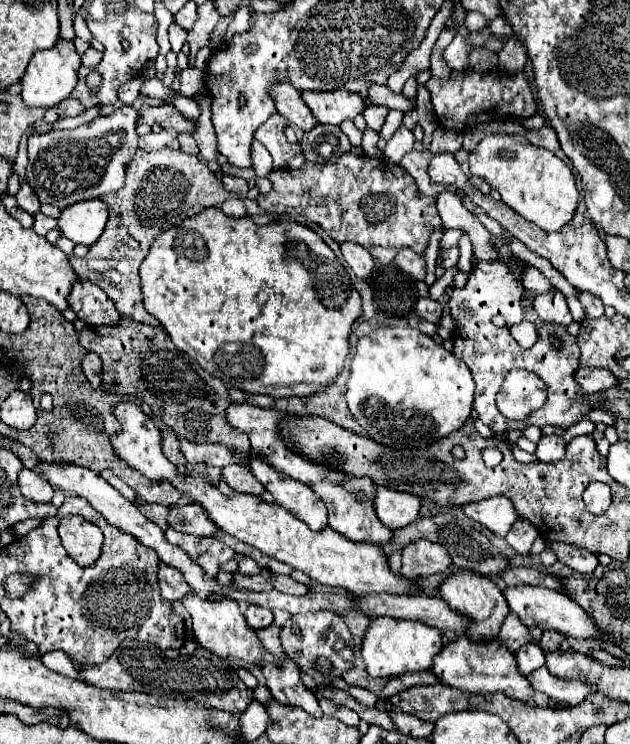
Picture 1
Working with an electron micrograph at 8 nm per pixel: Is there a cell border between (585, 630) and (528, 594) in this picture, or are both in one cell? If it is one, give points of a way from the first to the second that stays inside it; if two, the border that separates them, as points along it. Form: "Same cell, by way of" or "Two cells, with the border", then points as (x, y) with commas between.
Same cell, by way of (557, 606)

